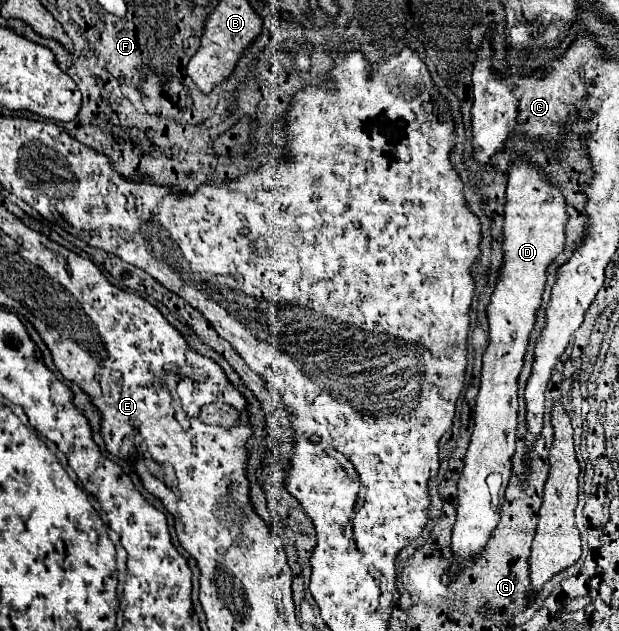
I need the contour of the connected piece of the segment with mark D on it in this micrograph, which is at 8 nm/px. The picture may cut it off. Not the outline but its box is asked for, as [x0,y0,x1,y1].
[444,162,566,584]

